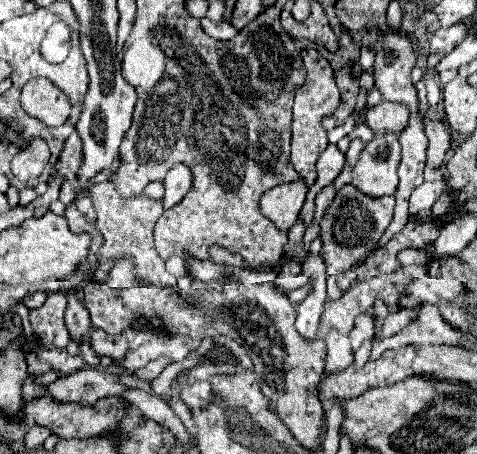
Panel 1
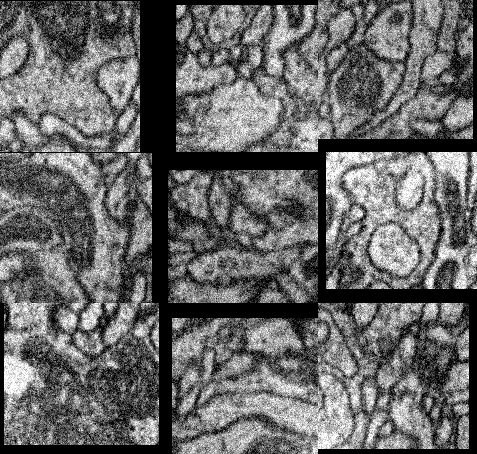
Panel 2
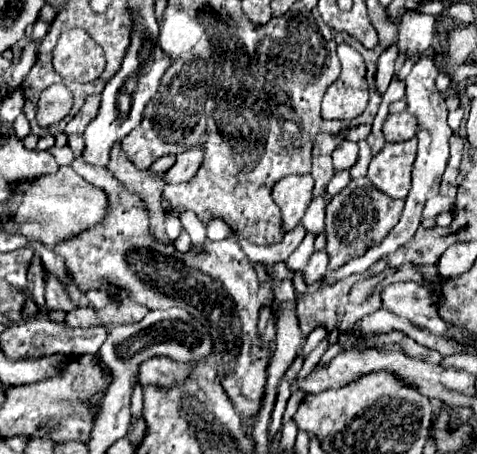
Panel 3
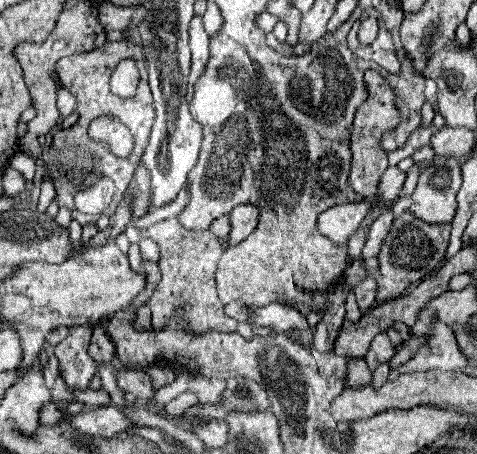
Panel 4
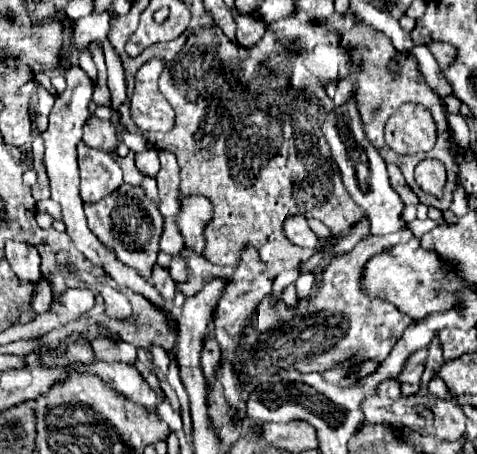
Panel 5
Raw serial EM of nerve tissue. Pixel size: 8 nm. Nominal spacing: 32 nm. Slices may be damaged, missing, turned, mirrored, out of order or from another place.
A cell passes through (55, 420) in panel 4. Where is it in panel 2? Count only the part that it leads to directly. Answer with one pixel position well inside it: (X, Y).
(173, 273)

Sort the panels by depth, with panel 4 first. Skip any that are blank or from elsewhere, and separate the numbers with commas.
4, 1, 2, 3, 5

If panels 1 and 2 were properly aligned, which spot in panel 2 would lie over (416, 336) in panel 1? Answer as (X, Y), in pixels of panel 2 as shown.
(244, 383)

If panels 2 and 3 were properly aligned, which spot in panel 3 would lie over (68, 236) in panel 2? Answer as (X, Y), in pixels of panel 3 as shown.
(215, 343)

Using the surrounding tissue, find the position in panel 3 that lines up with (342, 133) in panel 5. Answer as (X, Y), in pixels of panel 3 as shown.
(148, 68)

